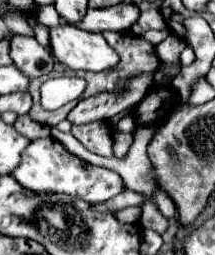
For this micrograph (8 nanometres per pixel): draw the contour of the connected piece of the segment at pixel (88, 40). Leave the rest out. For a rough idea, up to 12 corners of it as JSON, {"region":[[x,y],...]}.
{"region":[[49,28],[51,56],[101,72],[119,60],[101,34]]}

